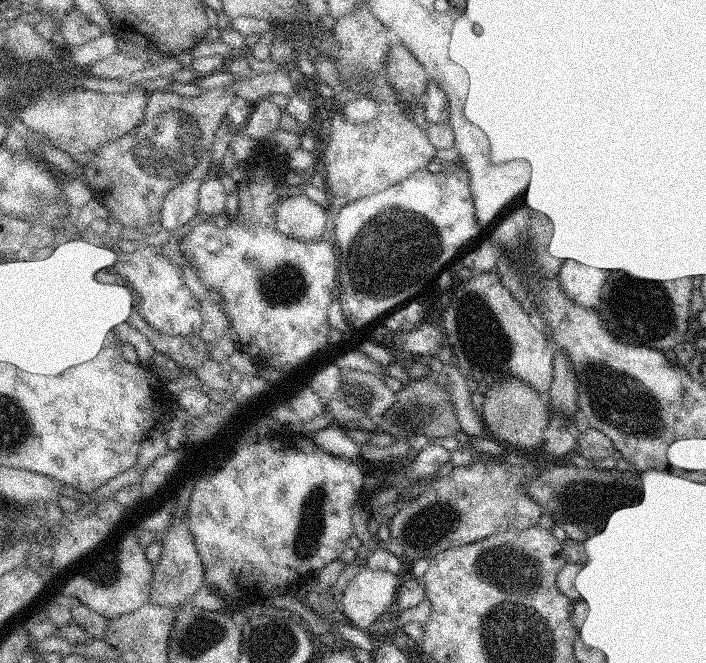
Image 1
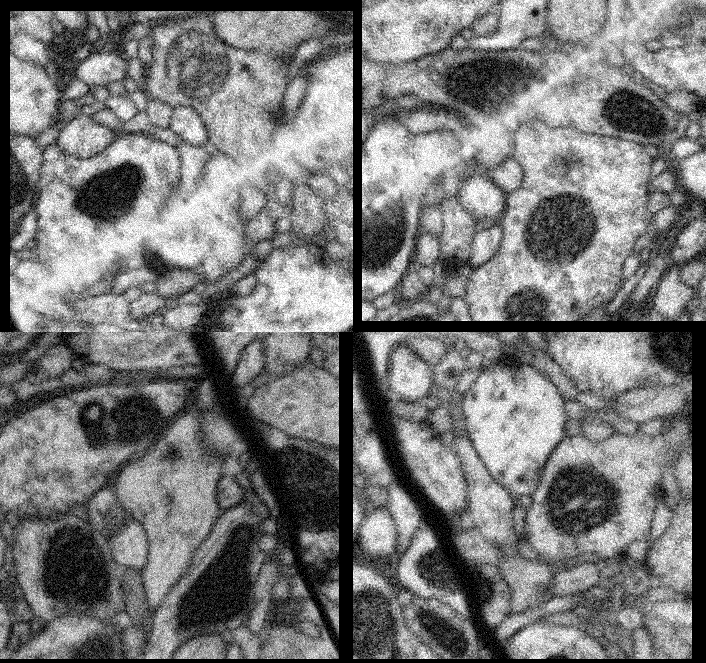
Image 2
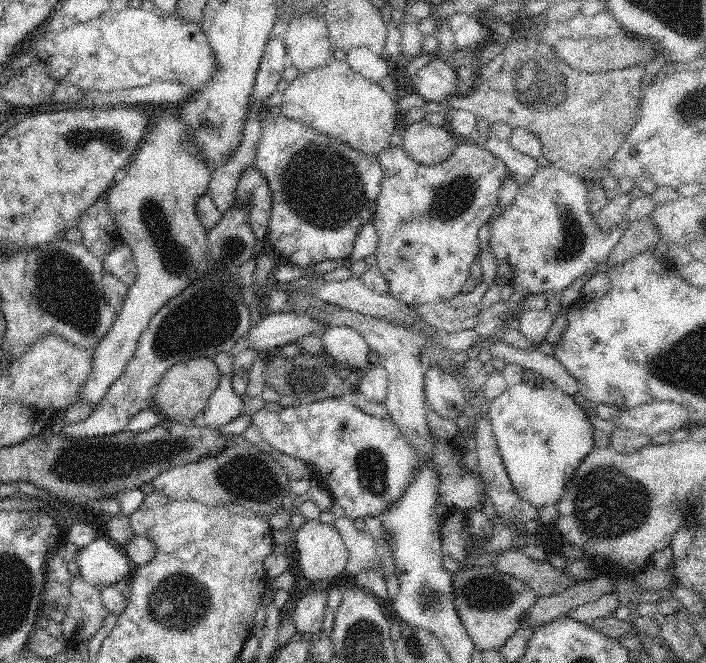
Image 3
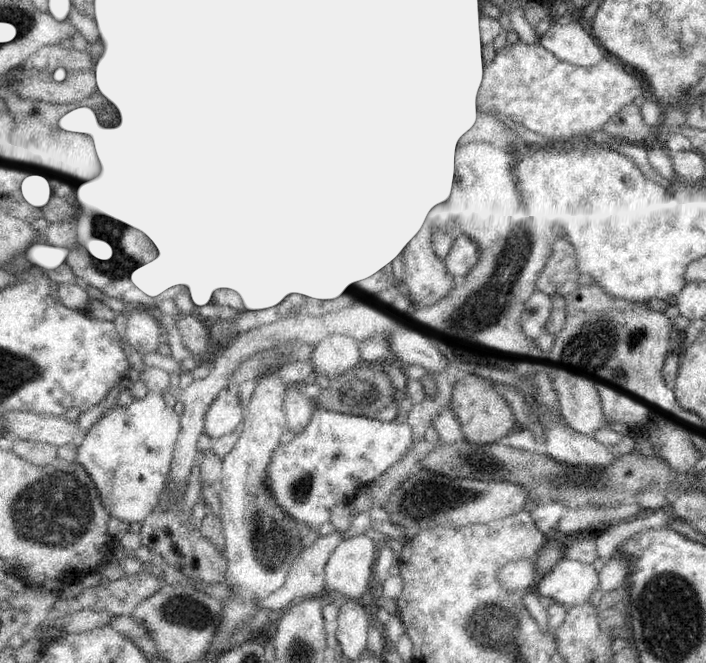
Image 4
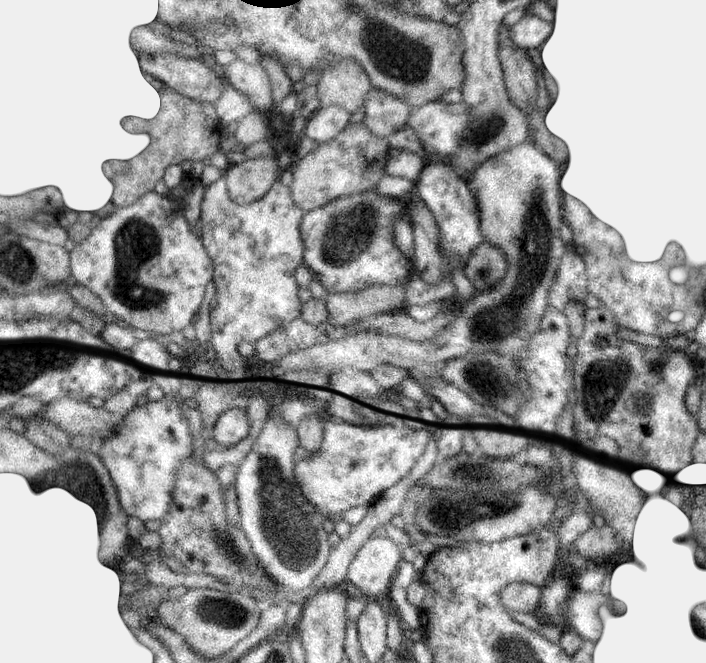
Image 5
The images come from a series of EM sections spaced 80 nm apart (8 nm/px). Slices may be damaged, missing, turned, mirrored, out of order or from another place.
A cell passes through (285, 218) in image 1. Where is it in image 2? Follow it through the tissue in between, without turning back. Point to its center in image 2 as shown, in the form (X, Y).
(80, 138)

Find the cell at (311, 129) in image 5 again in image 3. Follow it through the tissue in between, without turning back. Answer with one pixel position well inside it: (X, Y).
(370, 66)

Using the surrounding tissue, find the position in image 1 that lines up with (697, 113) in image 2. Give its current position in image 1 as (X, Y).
(377, 519)

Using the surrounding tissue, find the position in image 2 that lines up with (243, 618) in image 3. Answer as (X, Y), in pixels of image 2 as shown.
(624, 238)

